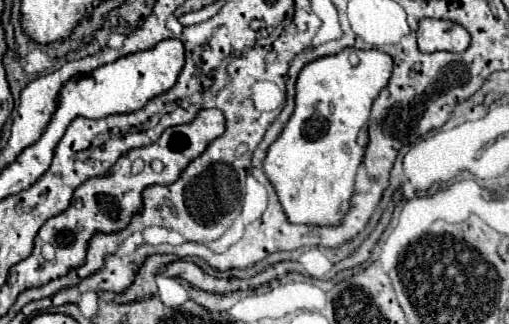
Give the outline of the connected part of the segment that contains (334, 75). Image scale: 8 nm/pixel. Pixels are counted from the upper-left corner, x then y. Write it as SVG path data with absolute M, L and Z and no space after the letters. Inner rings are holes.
M347 48L303 66L295 84L295 110L263 160L263 170L289 222L315 226L337 224L349 210L349 198L355 190L355 172L369 142L369 110L377 94L387 86L391 70L391 56L375 48ZM351 52L359 56L357 66L349 62Z

